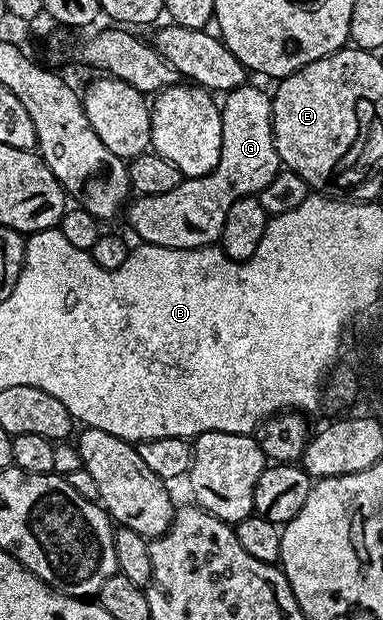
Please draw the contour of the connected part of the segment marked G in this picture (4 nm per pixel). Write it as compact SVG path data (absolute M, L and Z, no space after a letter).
M244 83L222 98L221 159L217 159L217 167L213 167L209 175L188 177L173 187L173 191L165 191L161 195L136 196L126 206L125 217L127 213L127 221L142 244L174 249L204 249L207 245L215 245L223 236L223 224L225 215L229 215L229 207L233 207L237 199L256 196L279 174L281 162L271 130L271 93L251 84Z

